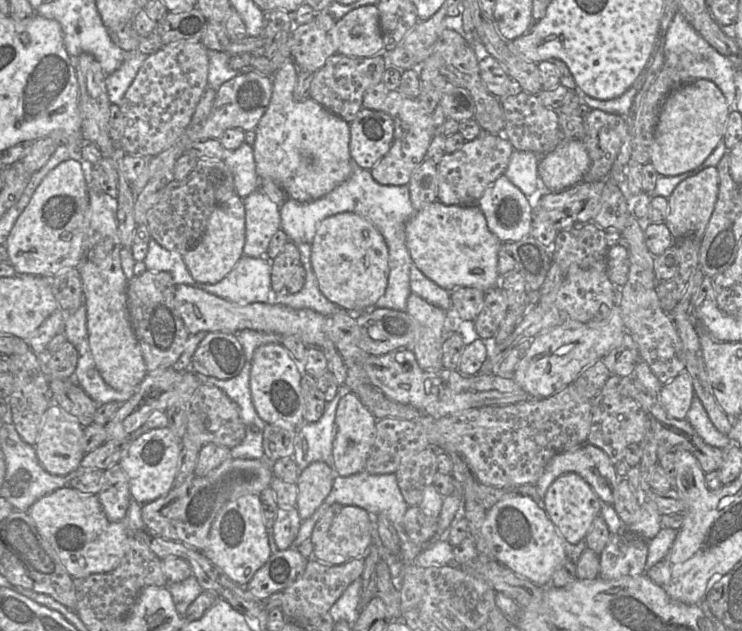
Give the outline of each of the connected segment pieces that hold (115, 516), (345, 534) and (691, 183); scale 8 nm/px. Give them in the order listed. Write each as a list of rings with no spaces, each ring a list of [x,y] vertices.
[[[119,463],[103,471],[103,481],[97,497],[110,522],[125,520],[131,494],[128,476]]]
[[[343,506],[327,533],[313,546],[313,557],[320,562],[340,565],[368,555],[372,545],[374,517],[358,506]]]
[[[707,167],[676,186],[668,198],[668,210],[665,219],[665,224],[674,239],[683,237],[703,238],[717,201],[718,188],[719,174],[716,167]]]

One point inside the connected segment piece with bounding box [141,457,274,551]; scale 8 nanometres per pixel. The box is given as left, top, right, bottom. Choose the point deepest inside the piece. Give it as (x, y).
(185, 514)

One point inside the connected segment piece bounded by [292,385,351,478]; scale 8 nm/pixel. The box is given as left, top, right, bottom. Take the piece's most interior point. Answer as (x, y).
(313, 441)

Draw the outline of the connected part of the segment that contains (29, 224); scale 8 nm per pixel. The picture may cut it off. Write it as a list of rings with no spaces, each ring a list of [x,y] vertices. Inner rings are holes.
[[[81,160],[61,162],[35,189],[7,237],[4,246],[16,273],[55,276],[67,268],[77,267],[86,237],[88,207],[89,195]]]

